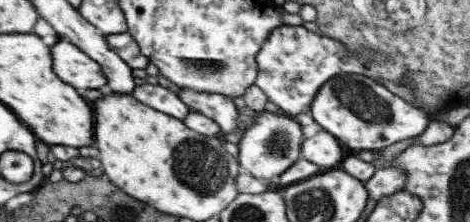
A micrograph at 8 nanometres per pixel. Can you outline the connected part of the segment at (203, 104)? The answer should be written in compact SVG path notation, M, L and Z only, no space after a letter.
M180 88L177 97L190 108L190 111L203 114L216 122L224 134L241 130L241 124L236 120L238 113L230 97L183 88Z

